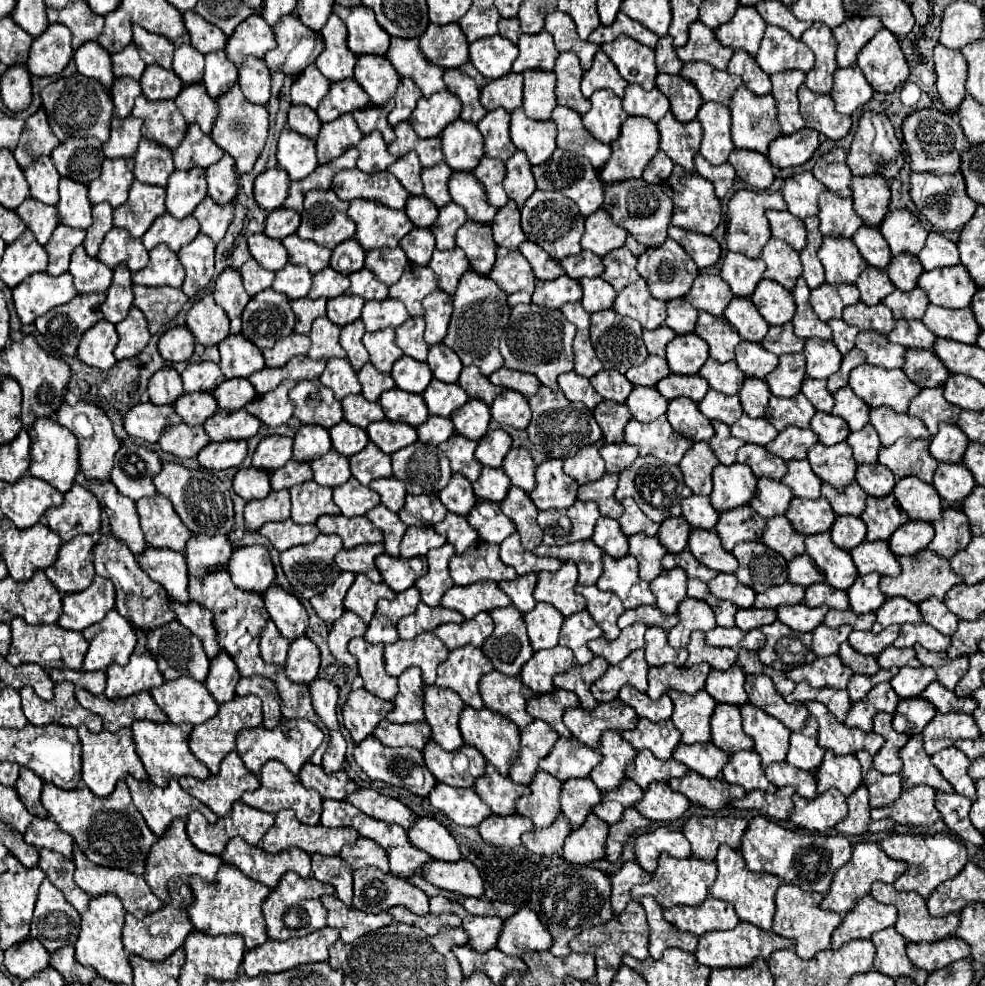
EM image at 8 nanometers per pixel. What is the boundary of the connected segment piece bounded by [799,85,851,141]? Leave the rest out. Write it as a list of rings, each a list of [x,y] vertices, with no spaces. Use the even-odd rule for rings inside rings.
[[[805,85],[799,87],[799,103],[801,115],[805,119],[805,127],[819,131],[821,135],[837,141],[845,137],[851,129],[851,117],[835,111],[833,99],[825,93],[811,93]]]

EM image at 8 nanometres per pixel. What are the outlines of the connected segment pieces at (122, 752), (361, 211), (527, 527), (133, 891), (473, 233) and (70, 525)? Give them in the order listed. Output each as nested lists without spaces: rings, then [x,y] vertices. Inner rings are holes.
[[[79,727],[77,731],[79,731],[81,745],[83,745],[83,781],[95,795],[99,797],[111,795],[115,789],[115,783],[119,779],[125,779],[127,775],[133,775],[139,781],[147,779],[145,767],[135,753],[135,745],[133,743],[127,745],[127,739],[131,737],[129,729],[121,729],[117,733],[109,733],[109,731],[89,733],[87,727]]]
[[[369,199],[351,201],[347,215],[357,225],[355,239],[365,251],[399,247],[401,237],[415,227],[405,211],[397,211]]]
[[[511,487],[507,491],[507,497],[501,501],[501,511],[517,525],[517,533],[521,537],[521,543],[527,551],[533,551],[541,539],[543,531],[537,525],[537,507],[529,499],[527,491],[521,491],[519,487]]]
[[[77,845],[73,847],[73,863],[75,863],[75,883],[91,897],[113,891],[113,893],[119,895],[125,911],[131,913],[131,915],[137,915],[137,919],[143,919],[143,917],[151,915],[153,911],[157,911],[159,907],[163,907],[163,903],[149,891],[149,885],[145,883],[143,875],[133,875],[131,871],[117,871],[117,869],[111,869],[111,867],[95,865],[83,855],[83,851]]]
[[[467,219],[467,223],[463,223],[457,231],[457,247],[465,251],[471,267],[477,273],[487,275],[491,271],[497,253],[497,245],[491,237],[491,225]]]
[[[73,483],[73,487],[63,495],[59,507],[51,507],[45,513],[47,525],[63,539],[71,541],[75,535],[93,535],[101,525],[101,507],[97,497],[83,485]]]

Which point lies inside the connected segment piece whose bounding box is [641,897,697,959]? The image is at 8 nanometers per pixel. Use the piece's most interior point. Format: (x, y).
(662, 935)

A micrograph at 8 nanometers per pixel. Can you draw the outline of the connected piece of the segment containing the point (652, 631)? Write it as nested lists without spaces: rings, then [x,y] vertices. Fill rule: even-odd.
[[[649,627],[645,633],[645,661],[651,667],[663,665],[663,663],[675,663],[683,665],[687,659],[687,649],[673,649],[667,643],[667,631],[661,631],[661,627]]]

